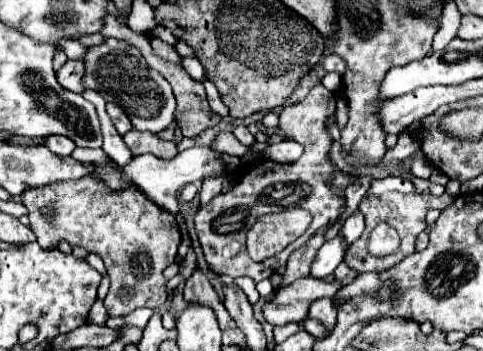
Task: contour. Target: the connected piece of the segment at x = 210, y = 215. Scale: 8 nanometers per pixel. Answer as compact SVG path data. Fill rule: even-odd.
M314 85L304 101L288 105L280 111L280 129L294 141L304 145L304 153L296 163L288 167L272 167L262 169L262 161L254 161L250 171L238 179L232 191L224 195L216 195L208 205L200 207L194 217L196 233L204 251L204 257L214 273L224 277L242 277L248 275L258 281L258 263L252 261L246 253L244 241L248 229L256 223L258 217L268 213L280 213L286 209L302 207L312 213L312 223L306 235L300 237L300 245L304 245L318 229L332 227L338 217L346 211L346 197L344 191L358 179L346 175L344 171L336 169L330 157L332 137L328 131L328 119L336 113L336 97L324 85ZM284 183L298 183L298 185L284 185ZM342 193L342 195L338 195Z

